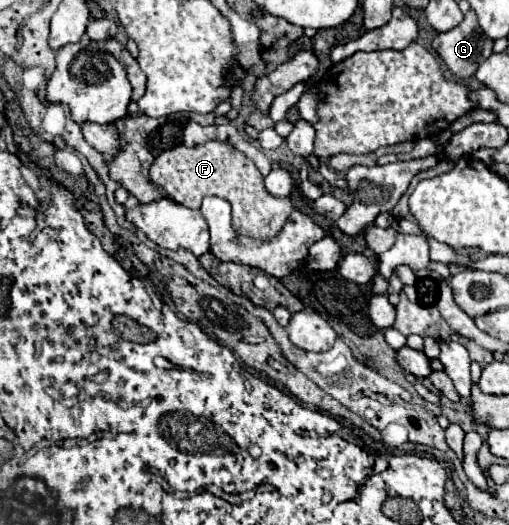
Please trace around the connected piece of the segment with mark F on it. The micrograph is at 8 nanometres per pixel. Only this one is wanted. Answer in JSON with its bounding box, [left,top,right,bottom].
[150,141,294,241]

